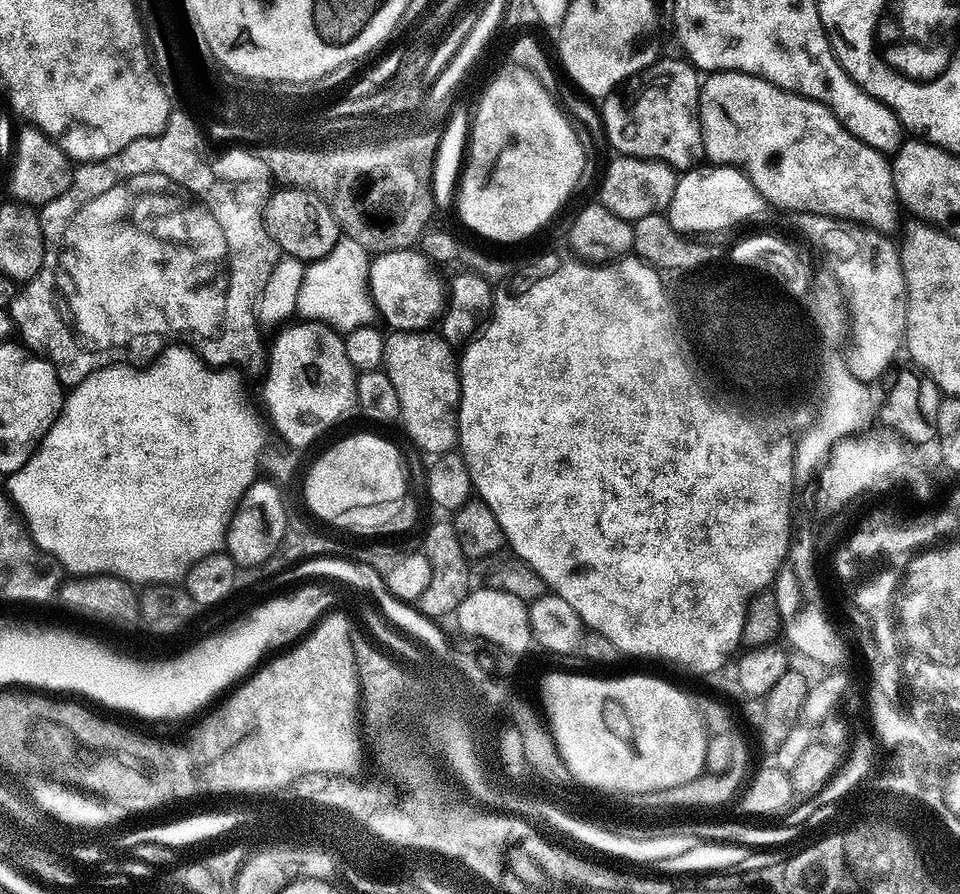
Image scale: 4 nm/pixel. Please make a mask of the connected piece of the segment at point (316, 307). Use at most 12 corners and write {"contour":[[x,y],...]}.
{"contour":[[341,235],[305,267],[297,313],[346,334],[378,313],[370,253]]}

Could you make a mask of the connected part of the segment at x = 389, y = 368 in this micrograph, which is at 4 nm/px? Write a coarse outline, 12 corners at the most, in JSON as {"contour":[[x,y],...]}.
{"contour":[[436,330],[389,331],[382,371],[429,457],[458,444],[460,369]]}

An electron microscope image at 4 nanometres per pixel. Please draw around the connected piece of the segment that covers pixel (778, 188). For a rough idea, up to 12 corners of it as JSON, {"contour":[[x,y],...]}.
{"contour":[[761,76],[700,85],[705,157],[771,205],[891,233],[885,153]]}

